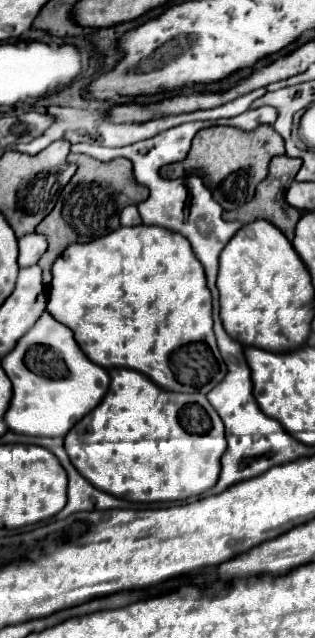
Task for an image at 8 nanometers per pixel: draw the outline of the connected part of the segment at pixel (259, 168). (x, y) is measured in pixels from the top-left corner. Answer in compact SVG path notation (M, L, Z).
M262 125L250 133L236 127L208 127L196 133L188 157L180 163L172 163L160 169L164 179L180 179L186 175L198 175L210 189L212 197L224 211L232 211L248 203L260 181L268 175L272 157L284 155L284 141L270 125Z

